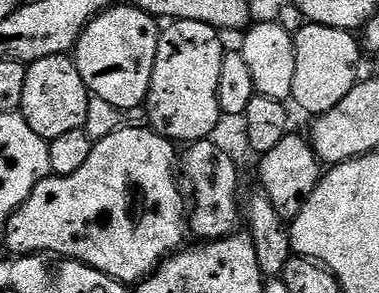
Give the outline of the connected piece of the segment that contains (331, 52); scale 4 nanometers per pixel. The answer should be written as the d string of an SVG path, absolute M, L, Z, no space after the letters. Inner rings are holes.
M310 22L304 23L303 28L294 33L294 38L297 67L293 70L291 100L301 111L308 112L308 117L314 118L333 110L333 106L355 88L360 79L361 44L354 31Z

